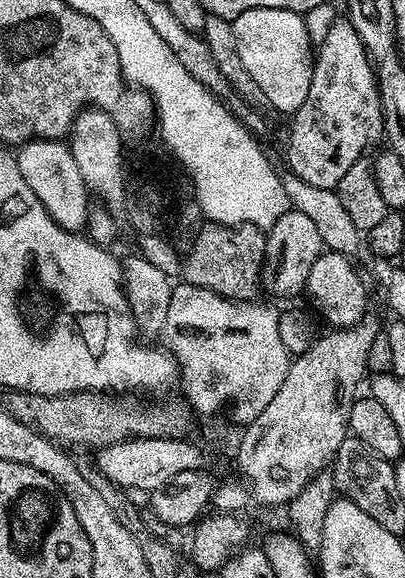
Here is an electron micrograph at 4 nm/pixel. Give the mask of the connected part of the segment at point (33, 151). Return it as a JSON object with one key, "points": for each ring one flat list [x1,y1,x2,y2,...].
{"points":[[27,140,17,149,16,159,20,174,24,174,24,182,32,186,32,194,40,198,44,210,50,212,50,217,65,232,81,233,92,207,92,196,84,178,80,178,76,158,72,158,69,147,62,140]]}

